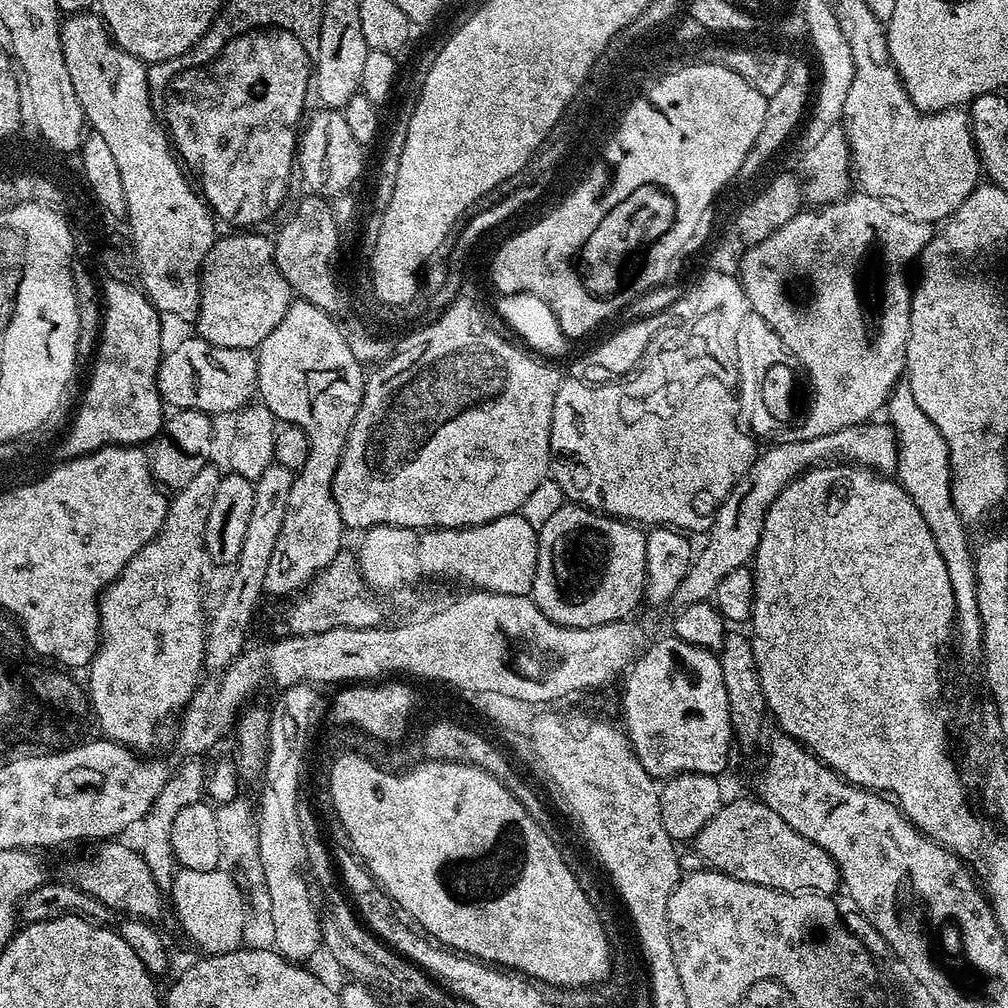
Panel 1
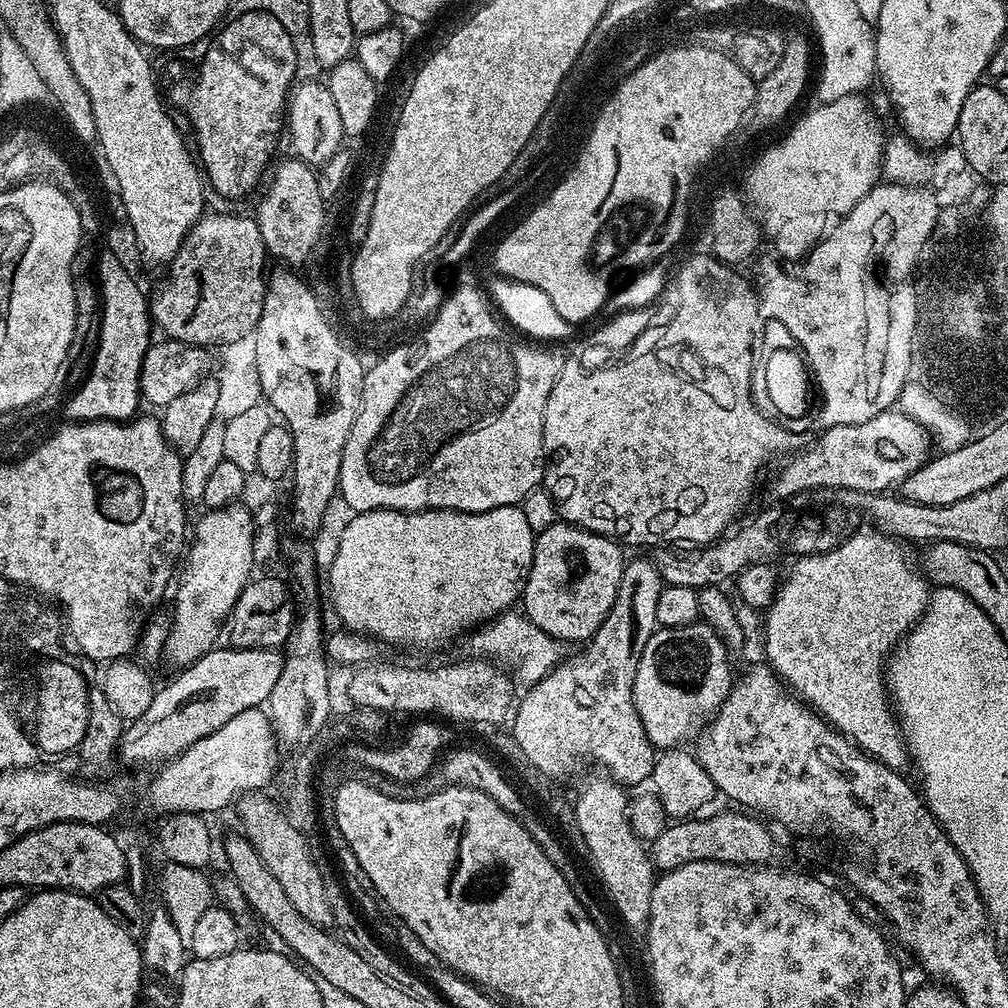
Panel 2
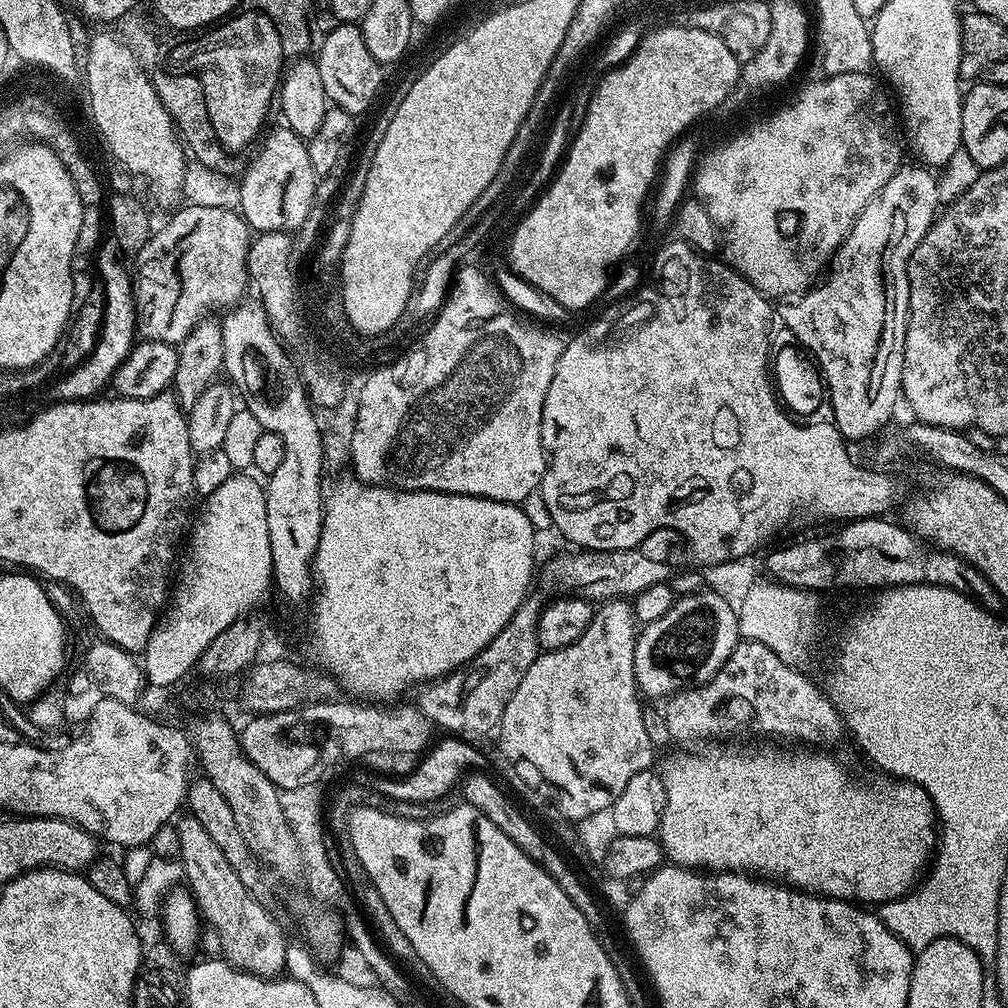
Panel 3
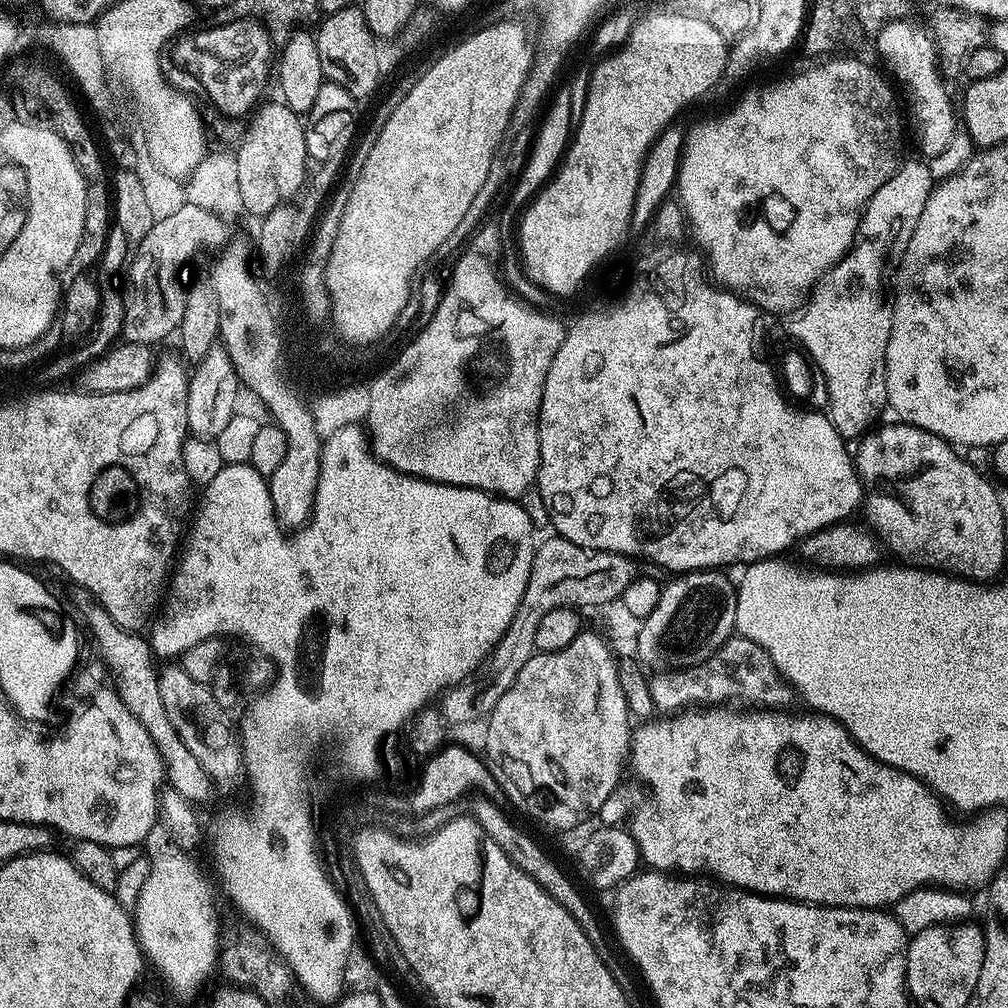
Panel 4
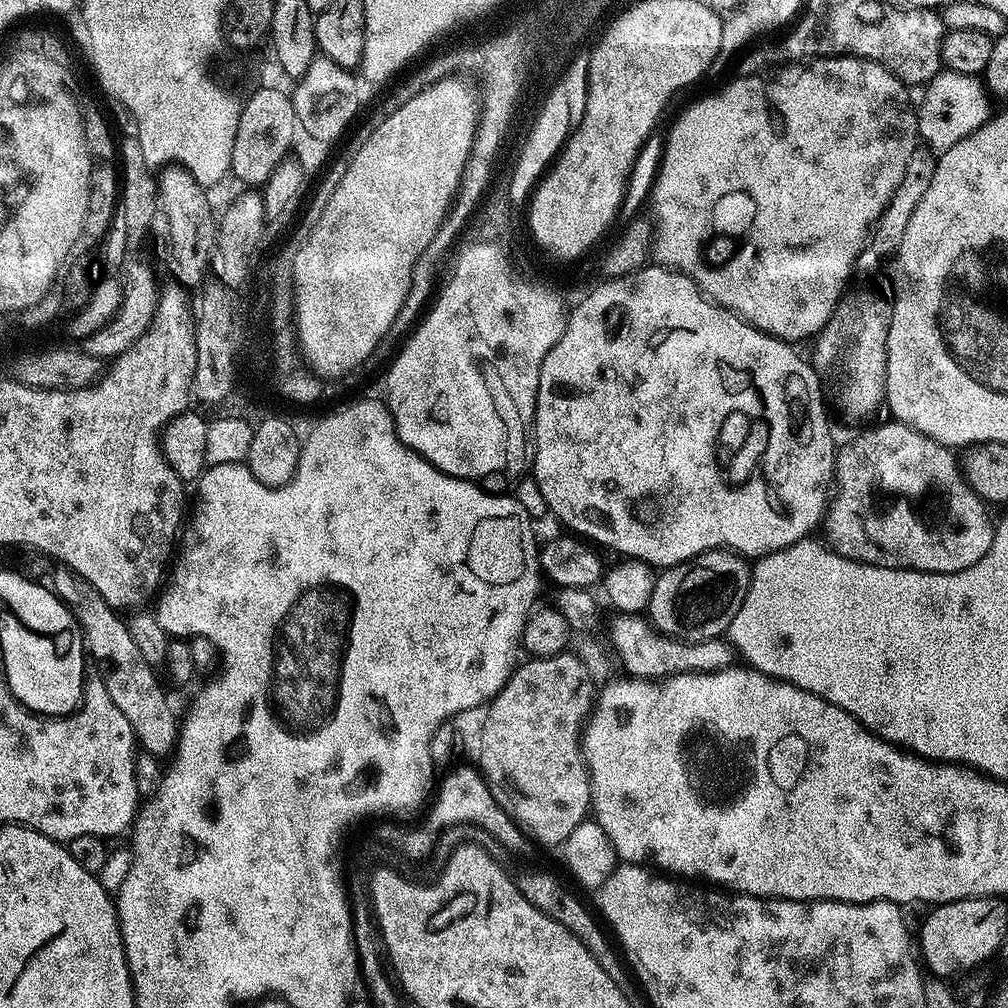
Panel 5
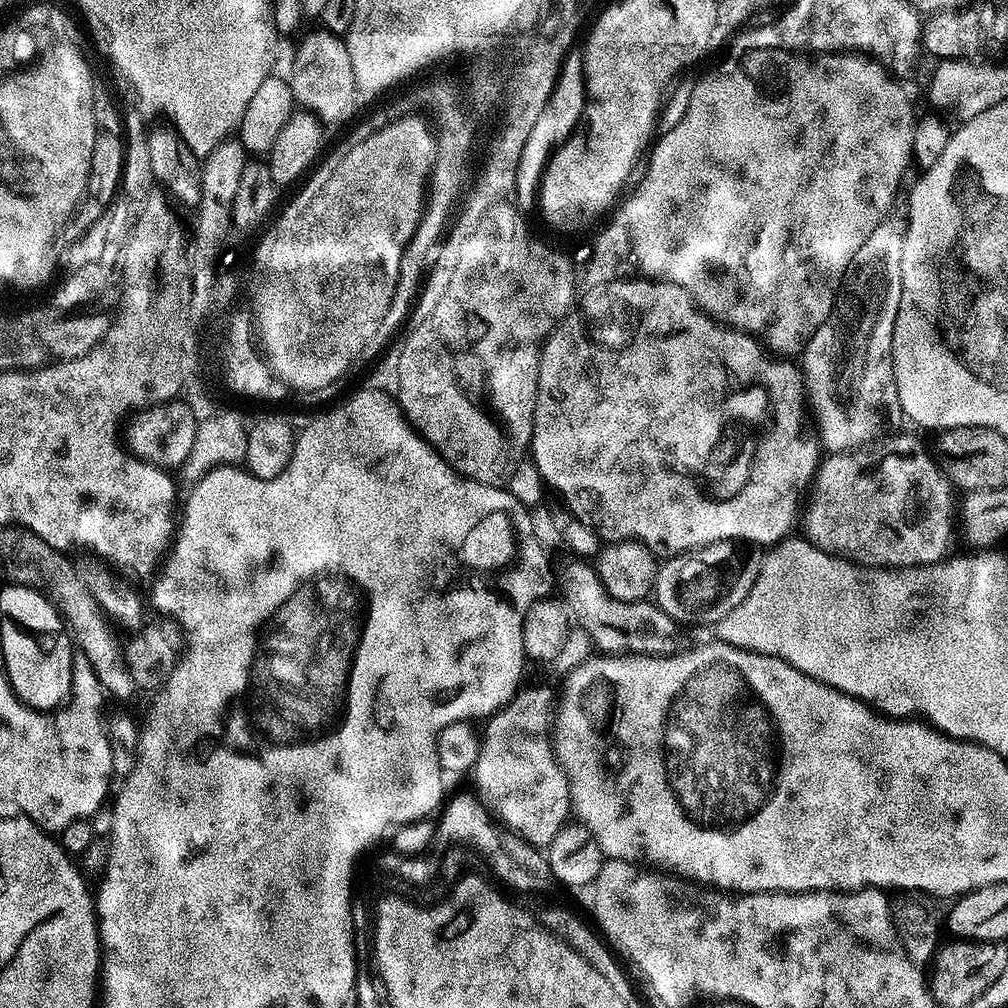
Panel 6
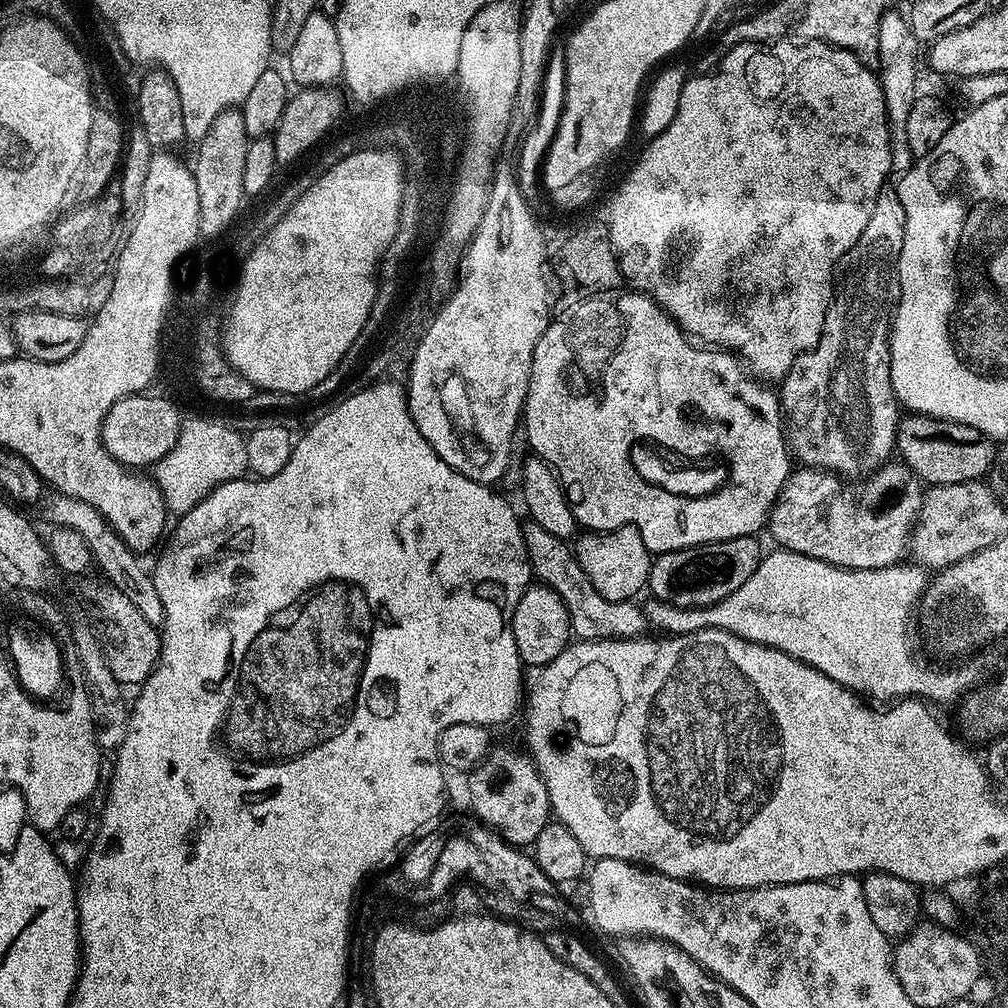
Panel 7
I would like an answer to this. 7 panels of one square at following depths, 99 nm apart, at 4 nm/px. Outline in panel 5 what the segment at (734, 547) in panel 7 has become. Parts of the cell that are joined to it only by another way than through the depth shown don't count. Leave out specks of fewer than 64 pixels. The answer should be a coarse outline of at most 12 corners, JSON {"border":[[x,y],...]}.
{"border":[[731,550],[663,569],[647,619],[689,644],[723,637],[750,564]]}

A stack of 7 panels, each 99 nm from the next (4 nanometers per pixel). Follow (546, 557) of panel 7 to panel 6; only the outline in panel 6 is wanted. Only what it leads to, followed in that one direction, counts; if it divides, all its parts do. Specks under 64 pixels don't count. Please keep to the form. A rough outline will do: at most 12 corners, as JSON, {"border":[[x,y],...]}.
{"border":[[588,562],[558,592],[604,654],[668,657],[678,625],[651,599],[622,602]]}

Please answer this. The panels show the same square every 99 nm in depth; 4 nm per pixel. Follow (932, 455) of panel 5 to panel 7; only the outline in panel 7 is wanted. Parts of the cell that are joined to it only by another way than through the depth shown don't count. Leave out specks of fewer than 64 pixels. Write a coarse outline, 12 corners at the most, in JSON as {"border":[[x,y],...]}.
{"border":[[903,462],[859,482],[800,466],[766,528],[839,568],[909,555],[925,491]]}

